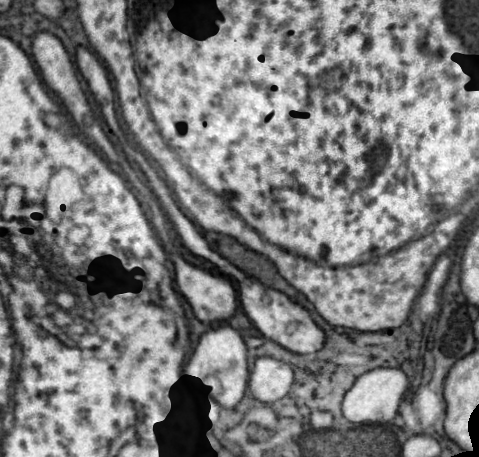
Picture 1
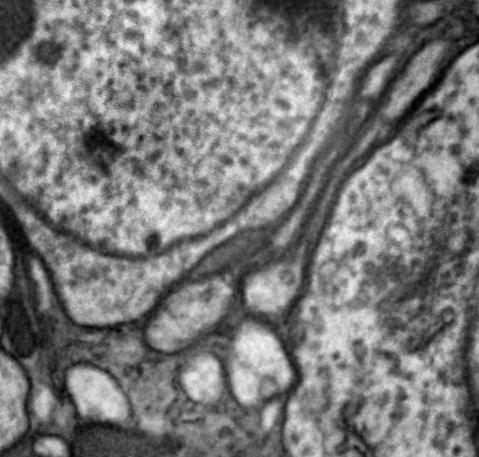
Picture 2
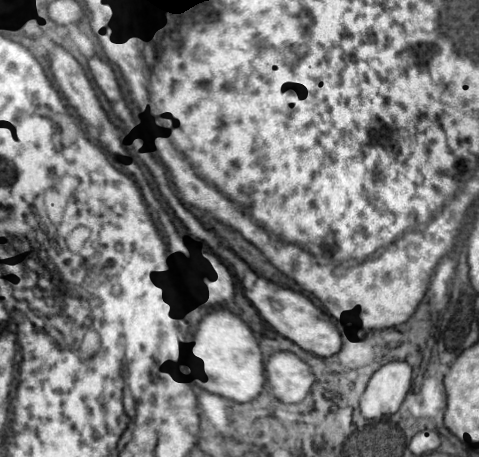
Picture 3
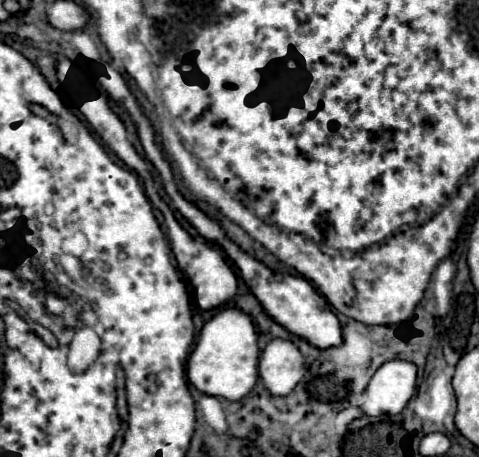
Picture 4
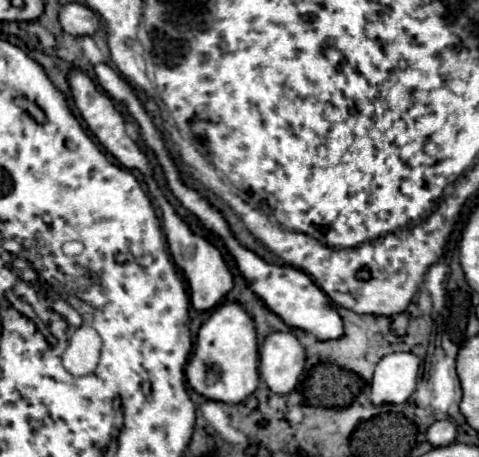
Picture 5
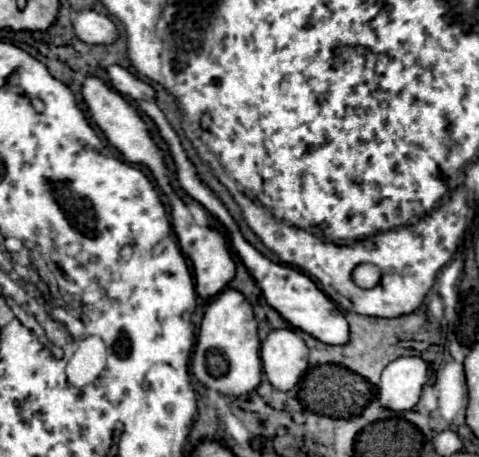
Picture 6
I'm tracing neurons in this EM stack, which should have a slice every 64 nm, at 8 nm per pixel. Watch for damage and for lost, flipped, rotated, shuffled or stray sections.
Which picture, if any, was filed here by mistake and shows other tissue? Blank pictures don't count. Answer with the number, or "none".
none

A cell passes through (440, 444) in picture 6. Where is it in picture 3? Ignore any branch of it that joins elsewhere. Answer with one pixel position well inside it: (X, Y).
(425, 442)

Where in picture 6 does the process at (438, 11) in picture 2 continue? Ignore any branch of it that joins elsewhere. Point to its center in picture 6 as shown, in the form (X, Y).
(92, 27)

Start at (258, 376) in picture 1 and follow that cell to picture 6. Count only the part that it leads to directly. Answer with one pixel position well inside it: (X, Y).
(284, 356)

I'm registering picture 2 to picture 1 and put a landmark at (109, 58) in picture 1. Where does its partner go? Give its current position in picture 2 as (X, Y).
(366, 60)

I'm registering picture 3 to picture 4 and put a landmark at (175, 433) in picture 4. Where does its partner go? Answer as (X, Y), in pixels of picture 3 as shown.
(177, 428)

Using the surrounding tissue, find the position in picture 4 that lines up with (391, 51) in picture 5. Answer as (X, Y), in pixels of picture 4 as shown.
(387, 42)

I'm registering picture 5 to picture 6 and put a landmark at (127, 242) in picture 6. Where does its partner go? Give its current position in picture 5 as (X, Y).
(123, 248)

